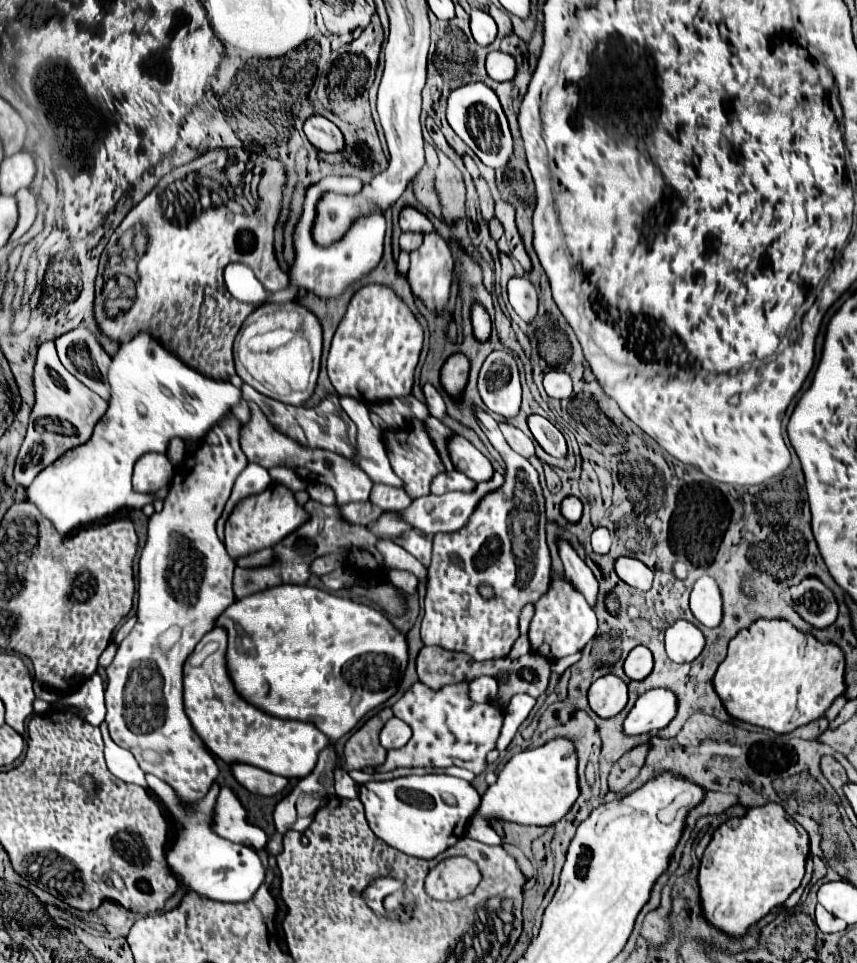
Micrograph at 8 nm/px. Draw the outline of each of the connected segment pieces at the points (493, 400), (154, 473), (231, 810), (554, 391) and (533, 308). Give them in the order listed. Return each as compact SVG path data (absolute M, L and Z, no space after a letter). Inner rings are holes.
M491 352L479 372L477 390L483 404L503 416L513 418L521 408L521 382L517 362L509 352Z
M143 454L133 468L133 488L141 494L157 492L173 478L173 466L165 454Z
M227 786L221 788L221 794L217 798L213 830L223 838L249 846L253 850L267 846L267 834L257 824L247 822L247 812L243 812L243 804Z
M551 370L545 374L543 378L543 388L545 392L551 396L551 398L569 398L571 392L573 392L573 386L571 386L571 378L569 374L561 372L561 370Z
M511 278L509 280L509 304L513 310L525 320L533 322L537 316L537 290L527 278Z

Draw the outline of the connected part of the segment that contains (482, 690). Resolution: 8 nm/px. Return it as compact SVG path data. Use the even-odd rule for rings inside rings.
M481 676L481 678L475 678L473 682L471 682L471 698L475 700L475 702L489 702L491 698L495 698L497 696L497 682L493 680L493 678L489 678L489 676Z

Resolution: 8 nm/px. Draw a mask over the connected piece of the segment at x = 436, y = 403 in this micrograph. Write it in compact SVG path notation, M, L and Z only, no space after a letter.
M425 384L423 386L423 396L425 396L425 406L427 406L429 414L439 418L439 420L443 420L443 416L445 416L445 402L443 402L439 390L433 388L431 384Z

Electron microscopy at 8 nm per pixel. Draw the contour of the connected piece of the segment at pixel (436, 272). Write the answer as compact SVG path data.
M425 234L425 242L411 252L411 268L409 268L409 284L413 294L431 310L437 314L443 314L449 294L451 294L451 282L453 282L453 268L455 260L451 254L449 244L439 234Z

